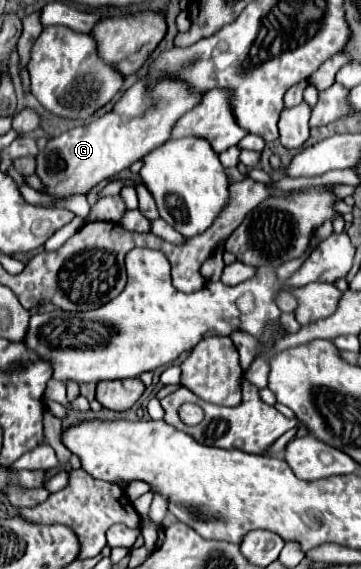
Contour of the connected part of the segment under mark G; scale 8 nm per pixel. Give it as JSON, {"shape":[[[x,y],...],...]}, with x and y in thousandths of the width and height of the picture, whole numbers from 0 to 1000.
{"shape":[[[404,137],[382,141],[366,155],[355,155],[343,162],[343,169],[316,186],[310,197],[299,197],[283,207],[249,214],[244,221],[216,221],[205,228],[188,228],[188,232],[166,236],[161,243],[144,243],[144,246],[127,250],[122,264],[111,264],[94,278],[100,281],[100,309],[122,323],[116,337],[133,341],[133,344],[150,344],[150,348],[188,348],[188,344],[205,344],[205,341],[244,341],[283,316],[310,316],[338,299],[360,295],[360,288],[371,288],[377,281],[393,281],[416,264],[449,257],[465,246],[482,214],[504,200],[515,200],[515,193],[537,190],[543,179],[554,179],[554,169],[526,165],[526,158],[510,144],[438,141],[421,151],[421,158],[404,158]]]}

